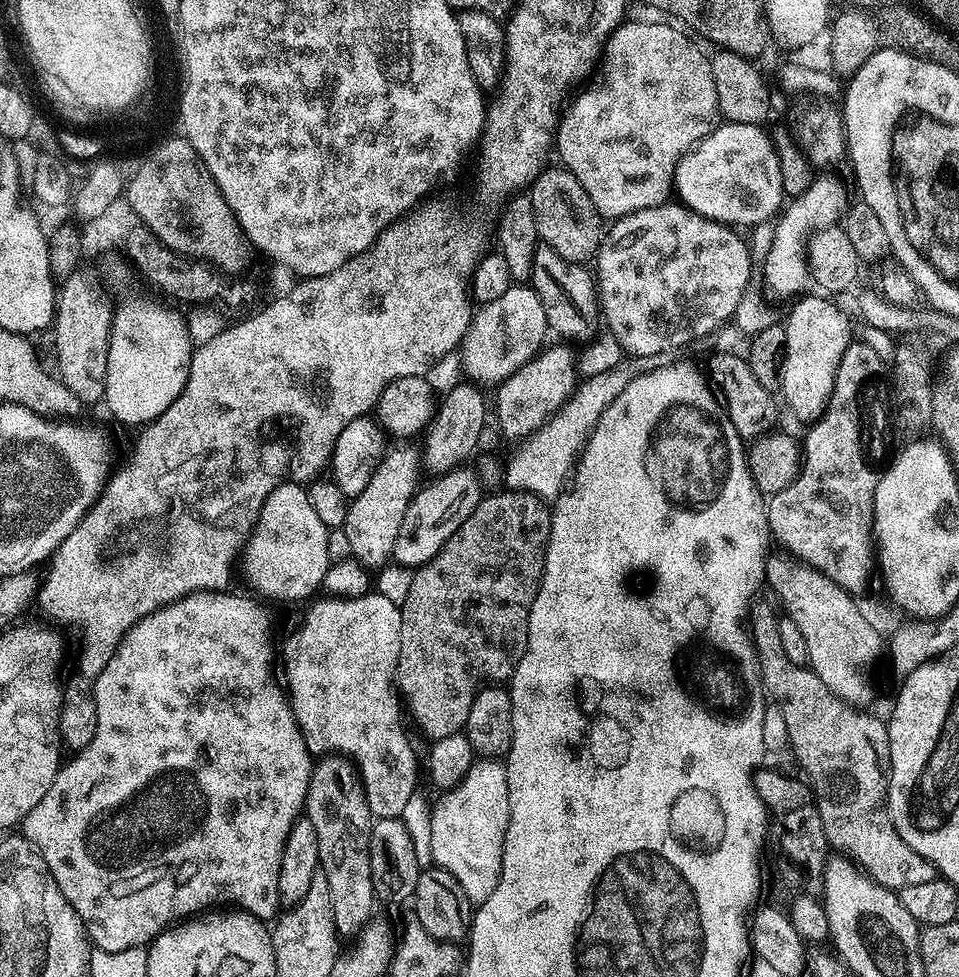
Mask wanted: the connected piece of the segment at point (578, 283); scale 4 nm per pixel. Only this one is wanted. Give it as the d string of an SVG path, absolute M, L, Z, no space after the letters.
M537 244L534 250L534 266L530 286L538 294L542 302L542 310L546 312L549 329L561 336L561 341L584 340L588 342L597 335L601 323L600 305L593 273L583 264L566 262L562 254L554 254L550 246Z

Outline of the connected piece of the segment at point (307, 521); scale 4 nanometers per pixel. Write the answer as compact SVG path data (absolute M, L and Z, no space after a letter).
M285 482L278 485L271 494L264 499L260 507L260 516L251 529L242 548L244 556L244 576L253 588L253 593L261 592L272 600L304 600L307 596L315 597L321 591L324 575L330 563L328 559L329 525L324 525L318 509L312 505L308 492L303 483Z

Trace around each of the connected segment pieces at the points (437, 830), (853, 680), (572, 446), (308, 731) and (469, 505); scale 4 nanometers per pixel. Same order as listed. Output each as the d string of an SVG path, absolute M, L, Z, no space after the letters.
M477 759L469 766L459 785L445 791L441 800L431 805L431 849L432 863L458 878L458 886L466 890L466 898L473 906L478 906L494 894L498 878L502 874L502 850L506 830L510 822L510 800L508 798L508 770L499 759Z
M787 554L769 555L768 564L764 568L767 587L776 591L780 599L779 607L786 616L794 620L809 648L807 667L812 669L826 686L838 698L859 710L867 709L868 703L875 698L872 689L872 667L876 664L880 652L882 656L882 640L880 632L868 621L868 616L855 604L853 593L847 592L838 582L826 578L818 570L801 564L799 560Z
M648 354L637 357L625 357L614 370L603 371L601 374L585 377L577 383L577 388L564 401L554 415L536 431L531 433L516 453L508 460L508 469L503 469L502 480L513 492L532 492L545 501L555 501L560 494L580 448L591 428L606 408L625 389L635 376L660 369L660 354Z
M375 590L349 600L323 599L315 601L317 604L305 614L300 629L284 646L283 679L292 702L292 712L309 752L343 754L356 765L360 778L364 781L366 802L373 817L381 820L400 818L406 802L418 791L416 752L408 741L402 701L394 687L396 663L402 650L400 605L390 602L390 598L382 598L382 594Z
M467 467L453 468L440 476L429 479L429 484L419 489L413 496L406 514L402 514L402 527L398 529L398 538L392 551L395 563L405 564L410 569L418 569L430 562L442 550L446 538L466 522L466 518L478 506L482 498L482 484L475 475L467 472Z

